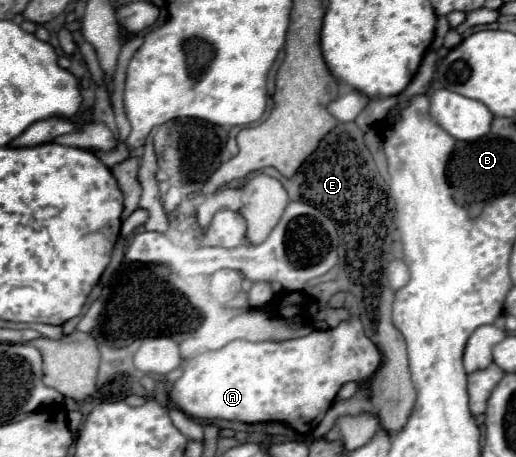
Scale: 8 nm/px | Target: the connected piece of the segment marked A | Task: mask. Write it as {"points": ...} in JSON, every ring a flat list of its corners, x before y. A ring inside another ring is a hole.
{"points":[[349,316,349,320,339,322,335,328,313,330,303,338,281,342,233,340,218,348,215,352,205,352,185,362,183,376,173,384,171,390,171,400,175,402,175,406,191,418,221,418,245,424,283,422,299,434,309,434,325,418,343,384,355,382,357,386,363,386,375,374,375,368,379,368,377,348,375,344,371,344,371,338,367,338,367,334,363,332,359,316]]}

